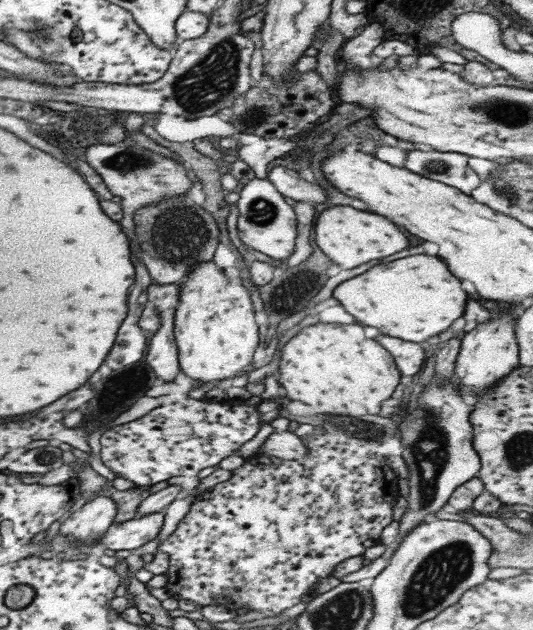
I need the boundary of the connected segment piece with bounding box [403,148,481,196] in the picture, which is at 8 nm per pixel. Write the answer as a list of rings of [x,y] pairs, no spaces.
[[[414,148],[407,154],[403,167],[424,178],[453,186],[470,196],[480,186],[481,179],[468,164],[468,157],[460,153]]]

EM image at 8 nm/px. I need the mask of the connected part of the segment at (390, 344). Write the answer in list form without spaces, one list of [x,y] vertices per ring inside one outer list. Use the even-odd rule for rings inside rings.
[[[382,333],[375,340],[393,356],[401,376],[414,376],[426,362],[424,348],[418,343],[406,342]]]

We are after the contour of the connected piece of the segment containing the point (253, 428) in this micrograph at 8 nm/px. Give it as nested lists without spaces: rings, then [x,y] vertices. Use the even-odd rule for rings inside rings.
[[[187,397],[176,404],[164,404],[148,412],[148,416],[142,416],[138,420],[132,420],[128,424],[112,427],[105,431],[100,439],[101,459],[104,466],[108,466],[116,477],[125,478],[134,482],[138,487],[150,487],[162,480],[174,478],[174,476],[196,477],[200,470],[217,466],[219,462],[239,449],[244,442],[252,440],[260,427],[260,413],[258,409],[249,406],[243,399],[228,399],[219,402],[205,399],[193,399]]]

